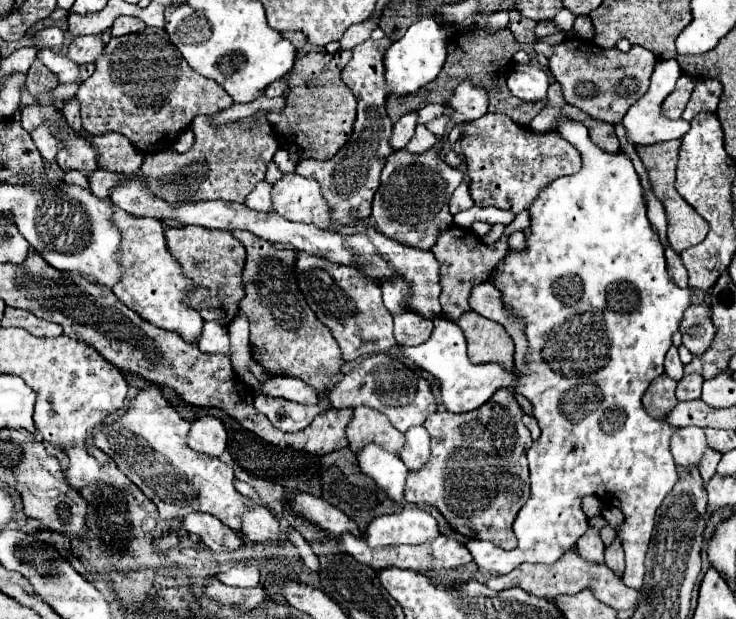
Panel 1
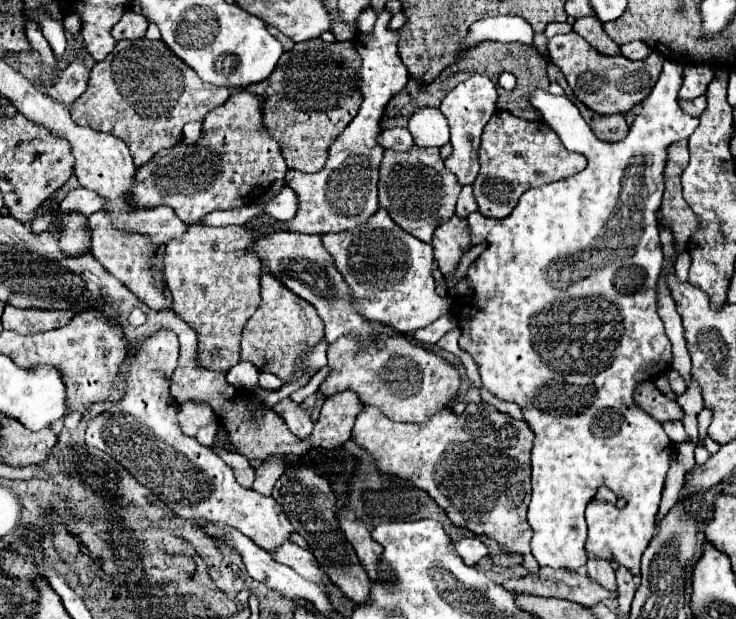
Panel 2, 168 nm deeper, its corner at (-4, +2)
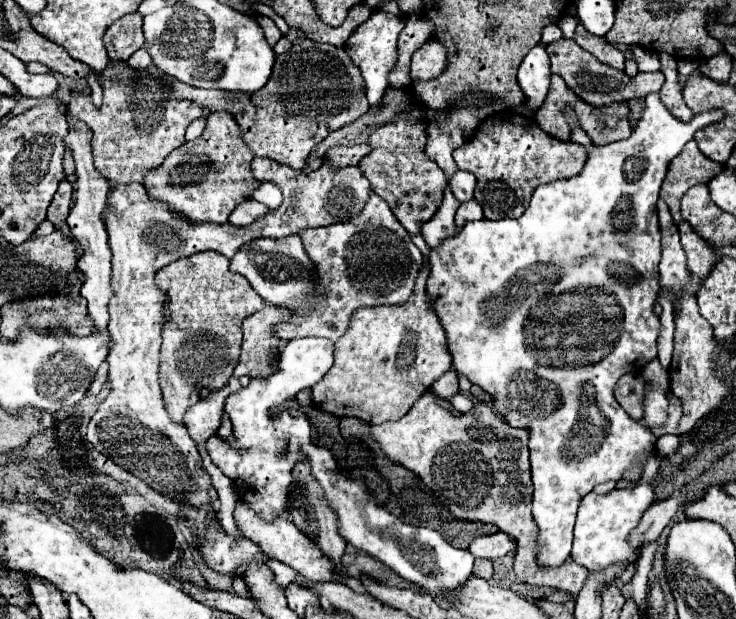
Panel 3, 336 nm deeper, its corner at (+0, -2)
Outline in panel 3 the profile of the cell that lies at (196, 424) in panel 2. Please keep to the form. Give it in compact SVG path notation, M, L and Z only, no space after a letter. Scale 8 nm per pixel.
M206 250L206 252L196 252L192 256L174 260L156 272L156 284L168 296L166 324L164 324L164 332L162 332L164 342L162 342L160 370L164 376L166 410L176 424L182 424L184 412L200 400L200 396L198 396L200 388L220 390L230 380L232 370L238 364L238 356L240 356L242 320L264 306L264 300L258 296L256 290L250 288L248 280L242 274L230 272L228 266L230 266L230 260L226 256L222 256L220 252Z

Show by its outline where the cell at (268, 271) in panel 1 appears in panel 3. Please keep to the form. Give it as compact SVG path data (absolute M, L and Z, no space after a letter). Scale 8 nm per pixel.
M266 304L262 310L254 312L252 316L248 316L242 324L242 332L244 332L244 344L242 344L242 354L240 354L240 362L236 364L234 368L234 376L240 378L240 376L250 376L250 378L268 378L272 376L274 372L278 372L278 362L272 360L272 350L278 350L282 352L284 346L288 344L288 340L282 340L274 334L274 326L280 326L284 322L288 322L294 314L288 310L288 308L282 308L282 306L272 306L272 304Z

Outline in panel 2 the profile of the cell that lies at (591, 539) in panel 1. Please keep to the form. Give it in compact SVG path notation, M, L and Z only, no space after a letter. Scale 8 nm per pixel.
M590 558L586 568L588 568L588 576L592 580L598 580L600 586L604 586L608 590L616 590L616 576L614 576L614 570L612 570L610 562L598 560L598 558Z

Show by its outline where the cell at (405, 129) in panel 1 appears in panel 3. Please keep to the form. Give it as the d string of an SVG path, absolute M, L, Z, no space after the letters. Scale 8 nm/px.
M360 144L360 146L336 146L326 152L326 156L336 164L336 166L350 166L356 164L356 160L362 160L370 152L370 144Z

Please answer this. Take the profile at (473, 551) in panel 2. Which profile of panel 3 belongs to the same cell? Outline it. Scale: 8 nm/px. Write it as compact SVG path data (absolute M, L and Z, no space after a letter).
M496 532L492 536L480 536L476 540L472 540L470 544L470 554L474 558L488 558L488 560L498 560L502 556L506 556L508 552L516 550L514 540L504 534L504 532Z

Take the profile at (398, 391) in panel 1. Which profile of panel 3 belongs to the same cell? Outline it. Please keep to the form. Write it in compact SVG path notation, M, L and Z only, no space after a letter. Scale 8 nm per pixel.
M424 264L412 300L404 308L362 308L352 316L348 330L334 344L334 366L312 386L318 408L336 416L354 416L368 424L400 420L430 386L452 368L444 328L428 308L428 264Z

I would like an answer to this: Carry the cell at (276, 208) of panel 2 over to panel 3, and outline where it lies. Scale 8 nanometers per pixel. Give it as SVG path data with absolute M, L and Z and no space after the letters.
M244 200L232 214L230 214L230 224L234 226L248 226L256 222L258 218L266 216L268 208L256 200Z

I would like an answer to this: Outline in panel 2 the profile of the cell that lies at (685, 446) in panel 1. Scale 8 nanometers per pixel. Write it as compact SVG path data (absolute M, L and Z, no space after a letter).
M668 420L668 422L664 422L662 424L662 428L664 428L664 432L668 434L668 438L674 442L674 444L678 444L678 442L684 442L686 438L688 438L688 434L684 432L684 426L682 426L682 422L678 420Z

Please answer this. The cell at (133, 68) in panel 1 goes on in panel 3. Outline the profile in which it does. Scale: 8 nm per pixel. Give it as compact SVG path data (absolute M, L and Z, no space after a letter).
M116 60L110 62L102 72L100 72L100 86L102 86L102 106L96 108L92 104L92 96L86 92L76 92L72 96L72 102L68 104L68 118L72 120L80 120L84 122L90 130L92 130L92 154L94 154L94 166L96 170L108 178L110 182L120 182L120 184L130 184L130 182L142 182L144 172L148 172L154 166L160 166L164 162L164 158L180 148L186 140L184 140L184 130L186 126L202 116L208 116L208 108L206 106L198 106L190 100L176 100L172 96L172 88L168 82L170 78L162 72L158 72L156 66L148 66L148 68L132 68L128 62L124 60Z

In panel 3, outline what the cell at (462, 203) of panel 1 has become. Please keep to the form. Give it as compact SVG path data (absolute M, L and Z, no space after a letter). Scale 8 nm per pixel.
M468 200L468 202L462 202L458 212L456 212L456 226L462 228L466 222L480 220L480 218L484 218L480 204L476 200Z

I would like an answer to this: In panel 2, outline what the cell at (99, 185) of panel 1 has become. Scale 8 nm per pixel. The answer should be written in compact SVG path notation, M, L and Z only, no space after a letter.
M240 90L234 92L226 104L208 112L208 116L204 118L204 132L196 144L180 142L174 148L160 150L148 164L140 166L134 178L130 200L142 208L154 208L160 204L170 206L184 224L192 226L200 224L206 218L206 214L214 210L232 210L254 204L268 192L272 182L284 180L286 170L288 168L282 160L278 142L268 134L268 130L262 124L262 98L246 90Z

